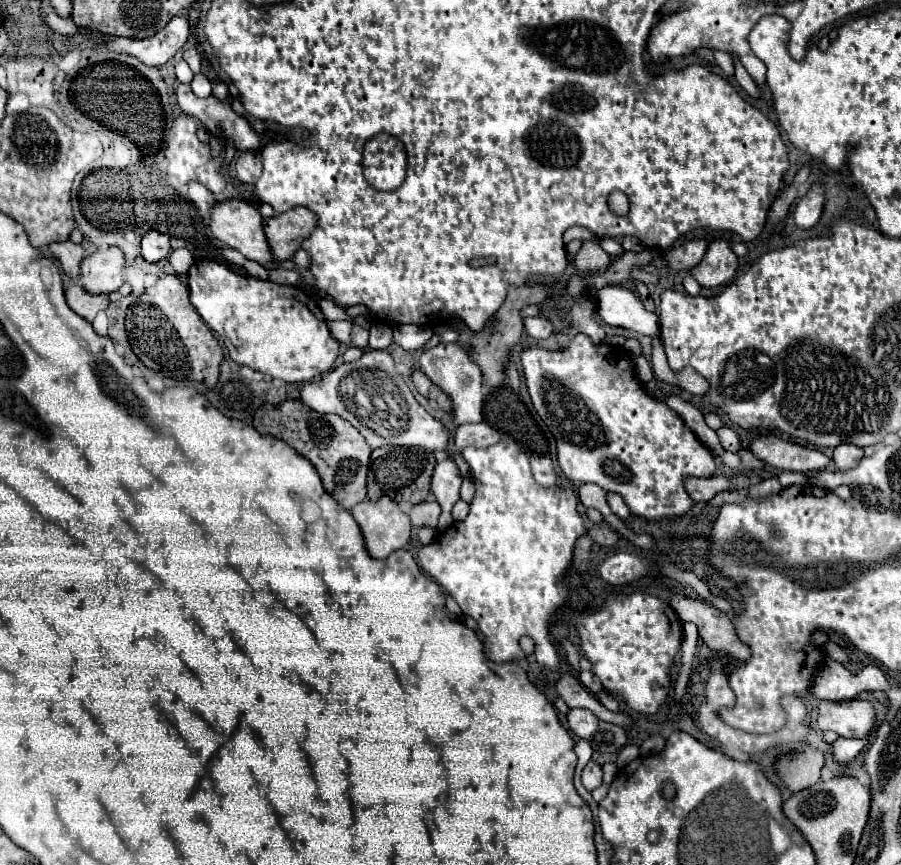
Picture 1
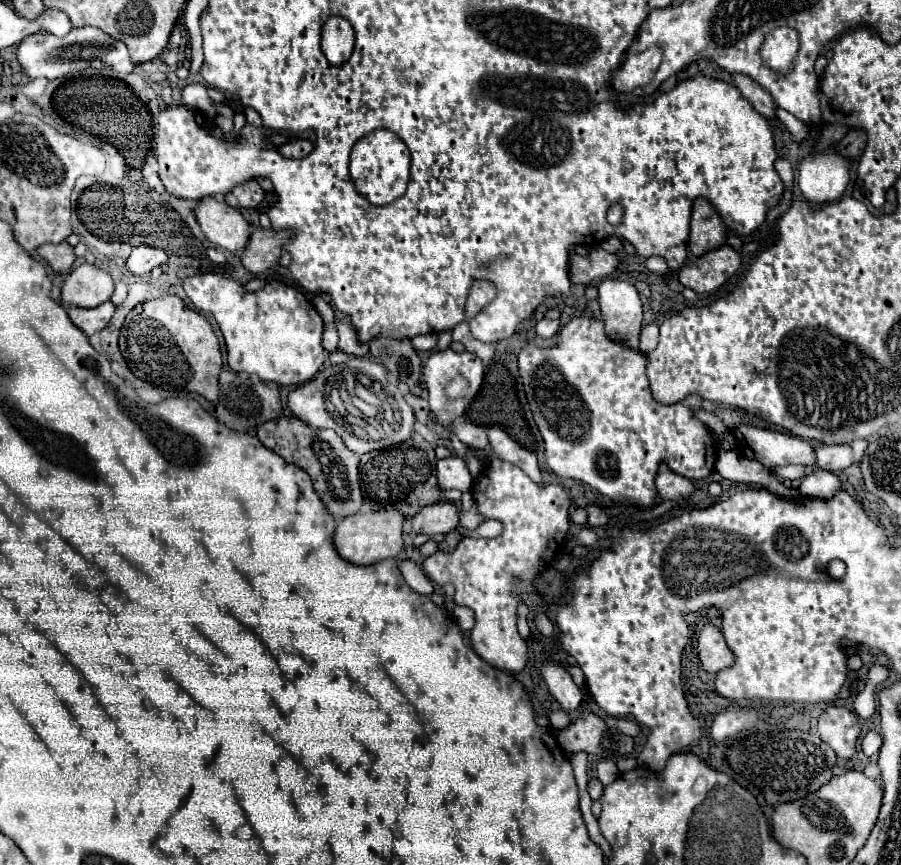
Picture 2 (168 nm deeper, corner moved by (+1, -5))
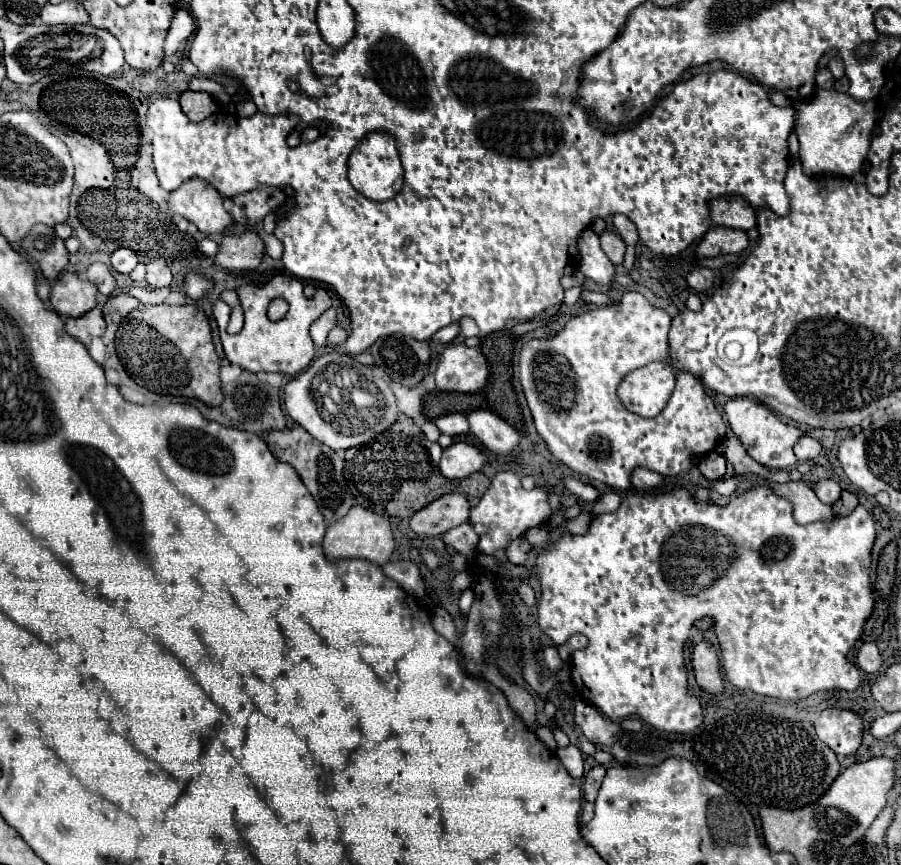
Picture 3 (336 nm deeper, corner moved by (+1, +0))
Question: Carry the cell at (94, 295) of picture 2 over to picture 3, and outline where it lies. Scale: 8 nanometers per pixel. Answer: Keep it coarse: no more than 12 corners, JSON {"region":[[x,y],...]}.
{"region":[[60,273],[50,303],[64,317],[96,307],[98,287]]}

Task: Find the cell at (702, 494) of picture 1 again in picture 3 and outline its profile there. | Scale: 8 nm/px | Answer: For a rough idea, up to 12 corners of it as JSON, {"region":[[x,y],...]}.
{"region":[[636,469],[632,487],[652,491],[662,485],[664,477],[648,469]]}

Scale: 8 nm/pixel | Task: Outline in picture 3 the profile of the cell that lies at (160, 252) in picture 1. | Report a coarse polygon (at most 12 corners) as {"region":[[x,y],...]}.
{"region":[[116,249],[110,257],[114,271],[128,275],[138,265],[138,253]]}

